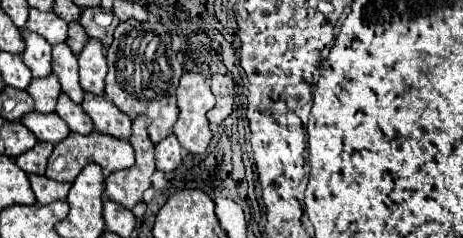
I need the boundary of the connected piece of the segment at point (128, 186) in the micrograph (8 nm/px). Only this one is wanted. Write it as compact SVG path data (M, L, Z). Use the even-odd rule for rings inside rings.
M144 114L134 118L130 144L136 150L136 164L126 168L126 170L116 170L106 178L104 194L110 200L114 200L130 210L134 208L136 202L142 200L144 190L148 190L152 186L150 176L156 170L154 142L150 140L148 135L149 125L150 120Z

